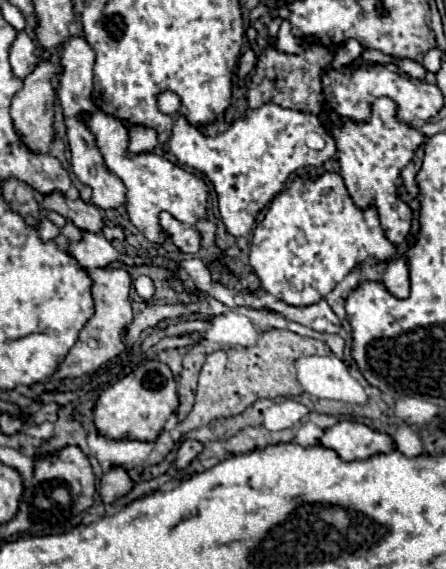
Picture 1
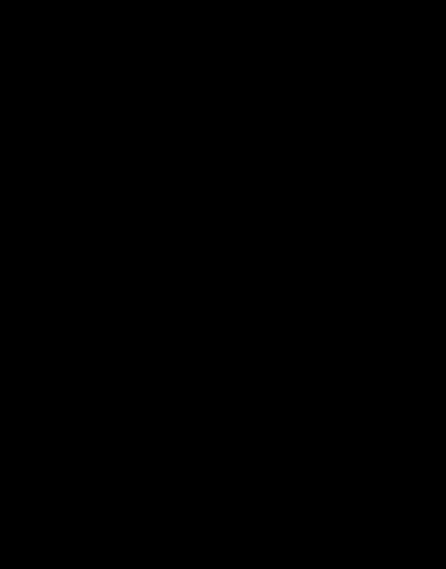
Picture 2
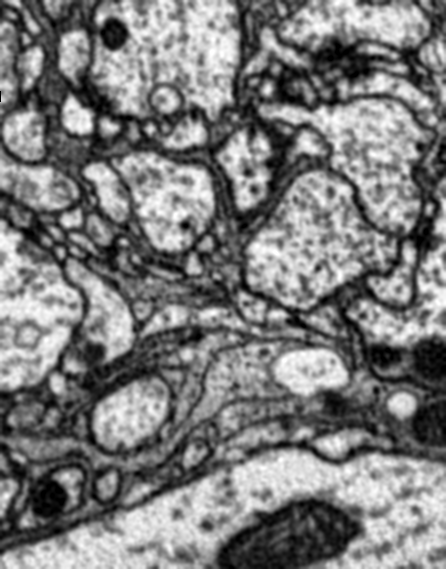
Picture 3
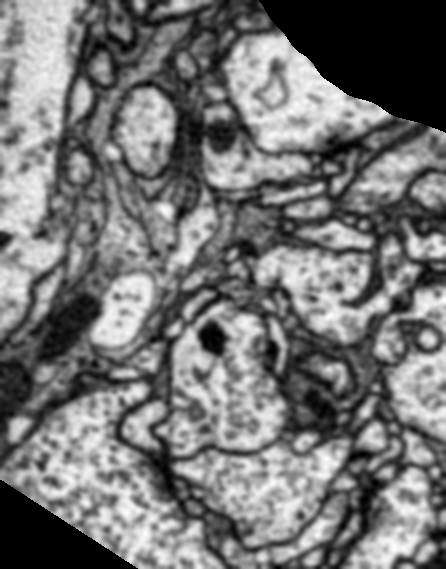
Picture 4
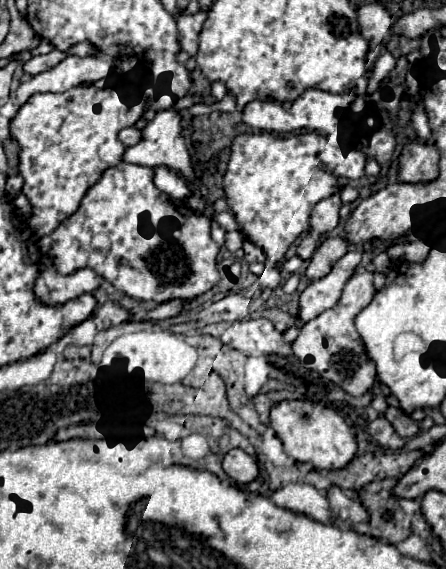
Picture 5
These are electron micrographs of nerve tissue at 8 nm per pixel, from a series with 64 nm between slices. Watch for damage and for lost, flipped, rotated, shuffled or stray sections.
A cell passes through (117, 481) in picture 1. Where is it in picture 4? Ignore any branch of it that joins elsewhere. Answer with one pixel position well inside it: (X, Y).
(99, 66)

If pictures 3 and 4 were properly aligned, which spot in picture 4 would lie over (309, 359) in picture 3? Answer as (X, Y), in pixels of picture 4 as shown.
(130, 319)

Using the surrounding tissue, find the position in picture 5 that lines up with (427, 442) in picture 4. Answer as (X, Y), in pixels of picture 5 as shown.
(200, 31)

